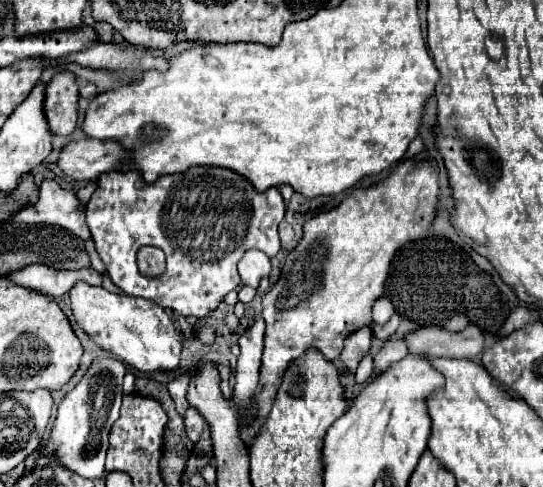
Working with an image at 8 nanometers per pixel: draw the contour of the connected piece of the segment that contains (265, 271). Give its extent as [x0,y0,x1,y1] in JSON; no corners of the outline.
[238,249,270,287]

